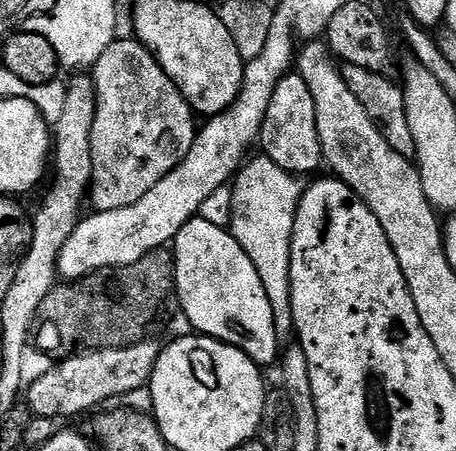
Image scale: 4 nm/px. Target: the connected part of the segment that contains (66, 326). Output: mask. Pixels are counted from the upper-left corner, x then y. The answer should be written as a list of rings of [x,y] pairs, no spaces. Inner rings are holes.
[[[167,247],[157,248],[156,251],[138,258],[138,262],[133,264],[121,268],[103,268],[100,272],[91,272],[80,280],[57,283],[52,292],[46,294],[38,310],[31,339],[40,351],[55,354],[60,358],[81,352],[134,346],[157,335],[156,331],[168,312],[168,303],[173,303],[175,291],[176,270],[173,253]]]

